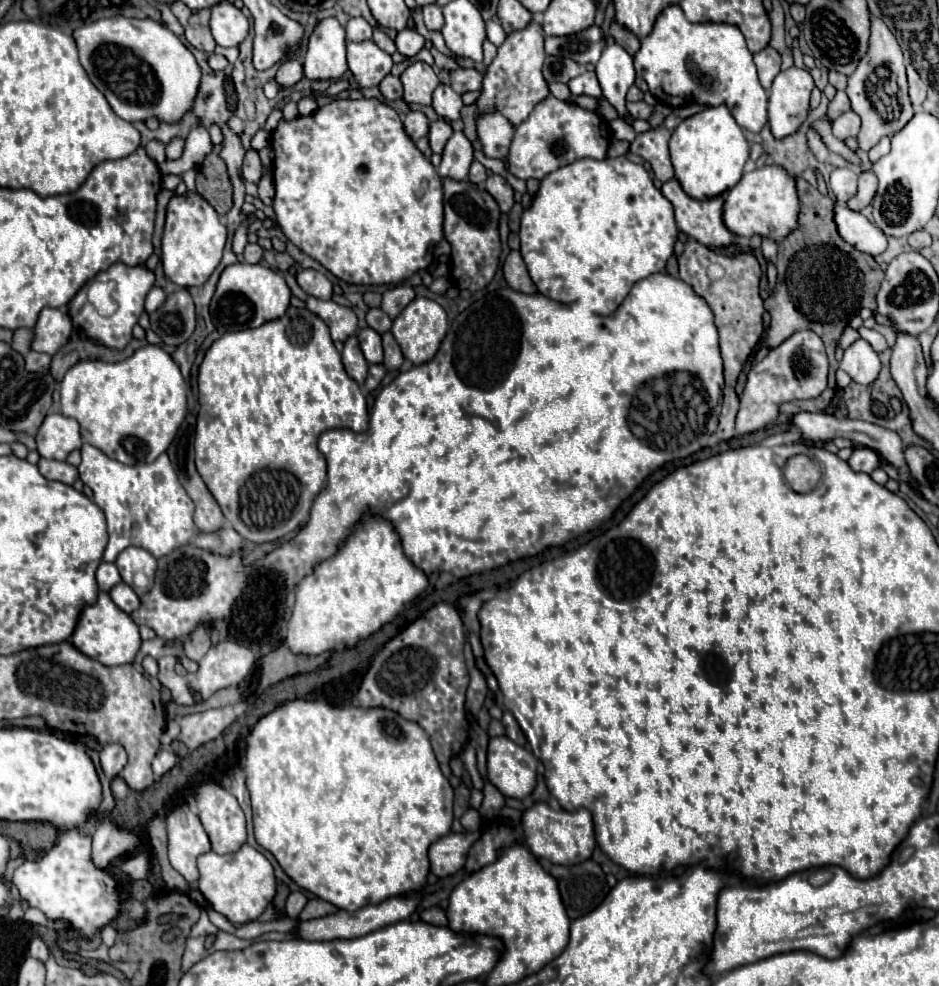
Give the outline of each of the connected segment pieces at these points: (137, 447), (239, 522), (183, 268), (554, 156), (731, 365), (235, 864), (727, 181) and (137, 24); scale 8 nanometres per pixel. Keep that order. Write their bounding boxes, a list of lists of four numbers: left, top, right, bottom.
[[60,344,187,464],[196,306,368,544],[162,192,226,288],[508,94,612,180],[678,240,764,440],[198,844,276,924],[670,106,750,200],[72,16,202,122]]

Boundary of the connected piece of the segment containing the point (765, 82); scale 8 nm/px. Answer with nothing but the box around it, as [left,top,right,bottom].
[754,46,780,90]

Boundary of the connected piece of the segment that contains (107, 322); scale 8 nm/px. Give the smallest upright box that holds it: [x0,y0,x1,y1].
[68,262,154,348]

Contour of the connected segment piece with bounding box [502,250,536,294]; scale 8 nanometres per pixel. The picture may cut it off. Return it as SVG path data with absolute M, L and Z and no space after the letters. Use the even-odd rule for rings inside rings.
M512 250L504 262L504 278L506 282L514 288L514 290L520 290L524 294L534 294L536 292L536 286L528 274L528 268L520 256L520 252Z

